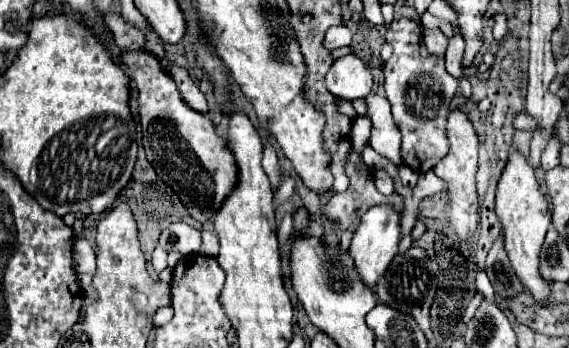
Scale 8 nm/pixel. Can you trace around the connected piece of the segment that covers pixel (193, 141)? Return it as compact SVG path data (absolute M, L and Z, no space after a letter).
M124 53L122 61L138 85L140 123L144 135L142 141L148 161L152 163L158 177L178 193L180 201L188 207L190 217L200 223L212 221L216 211L238 183L238 165L232 151L228 149L228 141L216 133L208 115L188 111L186 103L180 99L174 79L162 71L158 59L152 53Z

